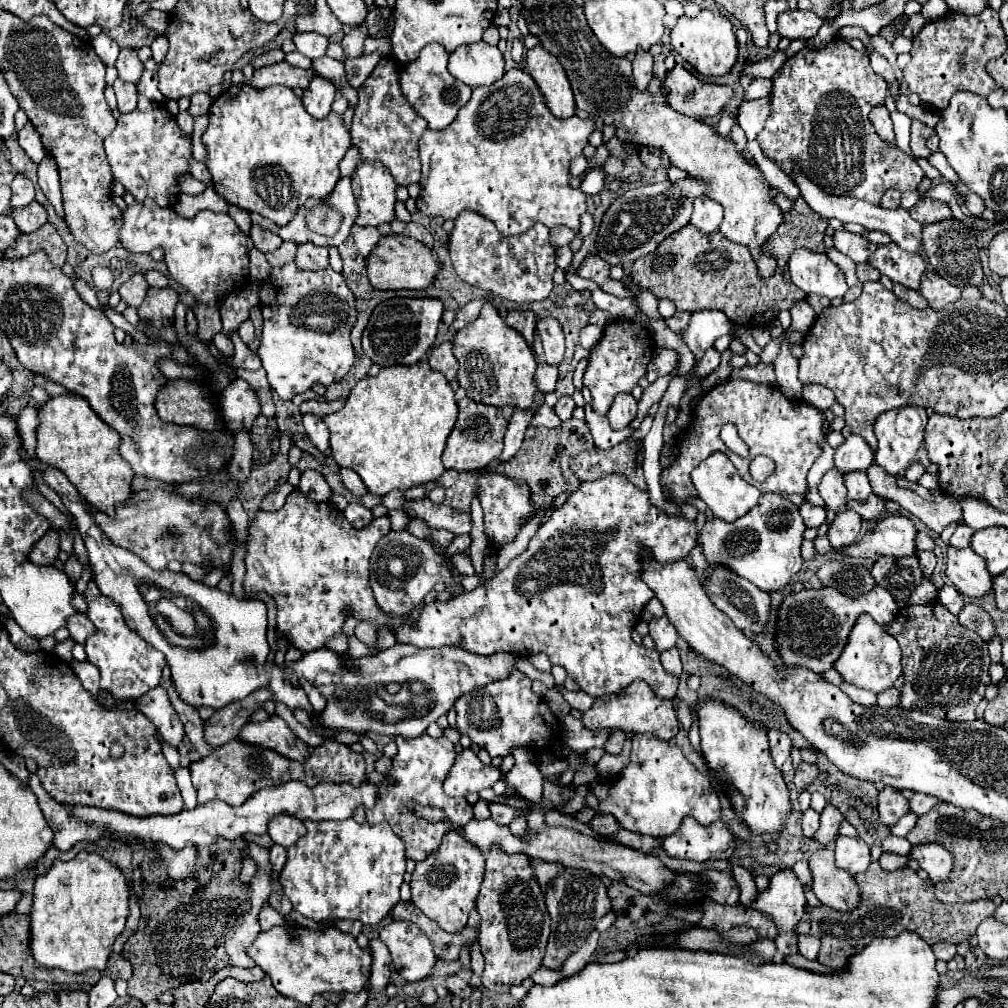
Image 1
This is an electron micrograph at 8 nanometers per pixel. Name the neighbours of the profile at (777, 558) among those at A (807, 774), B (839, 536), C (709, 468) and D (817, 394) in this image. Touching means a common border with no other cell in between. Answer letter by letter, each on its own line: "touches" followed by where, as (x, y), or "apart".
A: apart
B: apart
C: touches (739, 516)
D: apart

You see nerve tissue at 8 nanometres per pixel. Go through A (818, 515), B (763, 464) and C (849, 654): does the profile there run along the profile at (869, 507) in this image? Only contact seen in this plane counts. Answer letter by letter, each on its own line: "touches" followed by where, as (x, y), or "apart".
A: apart
B: apart
C: apart

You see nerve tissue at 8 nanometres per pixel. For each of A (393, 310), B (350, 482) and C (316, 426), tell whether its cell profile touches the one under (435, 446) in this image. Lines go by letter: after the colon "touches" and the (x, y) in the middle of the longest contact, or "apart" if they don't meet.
A: touches (402, 365)
B: touches (358, 476)
C: touches (329, 434)

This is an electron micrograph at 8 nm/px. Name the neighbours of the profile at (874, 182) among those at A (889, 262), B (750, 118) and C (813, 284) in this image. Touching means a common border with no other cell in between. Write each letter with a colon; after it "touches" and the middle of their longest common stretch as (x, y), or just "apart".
A: apart
B: touches (768, 116)
C: apart

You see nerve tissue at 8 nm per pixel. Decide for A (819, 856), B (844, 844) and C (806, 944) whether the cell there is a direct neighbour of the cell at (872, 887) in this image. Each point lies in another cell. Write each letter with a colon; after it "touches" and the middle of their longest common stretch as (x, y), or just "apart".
A: touches (854, 907)
B: touches (865, 870)
C: touches (820, 945)

